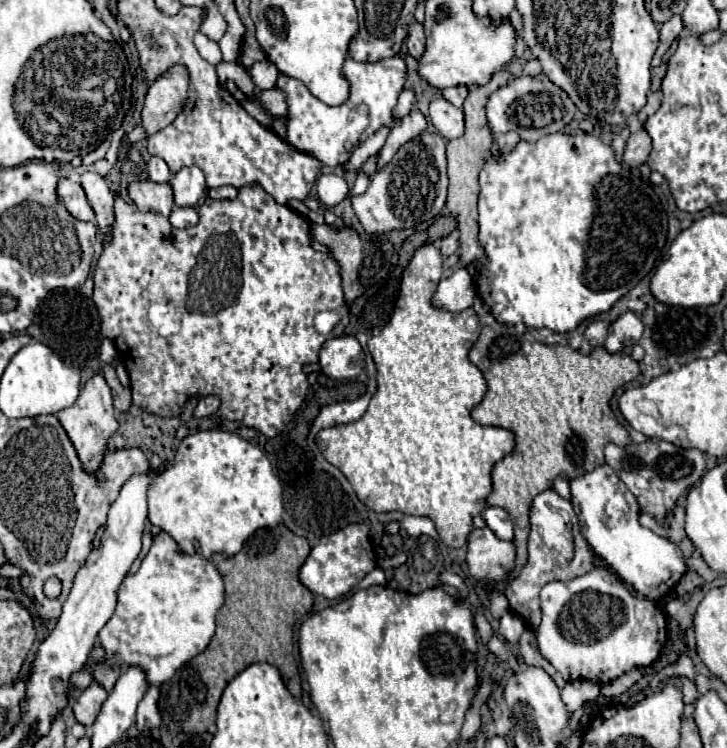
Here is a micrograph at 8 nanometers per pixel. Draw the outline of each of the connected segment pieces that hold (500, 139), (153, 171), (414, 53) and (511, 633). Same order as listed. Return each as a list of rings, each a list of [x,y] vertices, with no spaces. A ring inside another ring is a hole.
[[[515,131],[497,135],[497,145],[499,145],[499,149],[505,151],[505,153],[511,153],[511,151],[515,149],[517,143],[519,143],[519,135],[515,135]]]
[[[151,157],[147,161],[147,175],[155,183],[169,183],[169,179],[171,179],[171,171],[169,171],[167,163],[159,157]]]
[[[413,23],[409,29],[409,37],[407,37],[407,47],[409,47],[409,55],[419,61],[425,53],[425,35],[423,35],[423,25]]]
[[[509,611],[509,613],[505,613],[505,615],[501,617],[499,631],[501,631],[501,635],[503,635],[511,645],[517,645],[521,633],[525,631],[525,623],[523,623],[523,619],[519,619],[519,615],[515,615],[515,613]]]

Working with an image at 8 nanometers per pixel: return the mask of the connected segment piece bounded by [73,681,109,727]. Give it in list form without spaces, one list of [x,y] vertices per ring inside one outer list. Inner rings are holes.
[[[93,681],[87,689],[83,689],[83,691],[79,693],[79,697],[77,697],[77,701],[75,701],[75,707],[73,707],[75,719],[77,719],[81,725],[85,725],[85,727],[93,725],[93,721],[95,721],[99,709],[101,709],[101,705],[103,705],[103,701],[105,701],[107,697],[109,697],[109,693],[107,693],[97,681]]]

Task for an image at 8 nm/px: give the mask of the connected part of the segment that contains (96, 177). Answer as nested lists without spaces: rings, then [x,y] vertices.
[[[81,173],[79,183],[95,211],[97,227],[101,233],[111,231],[113,223],[113,193],[111,193],[111,183],[101,177],[99,173]]]

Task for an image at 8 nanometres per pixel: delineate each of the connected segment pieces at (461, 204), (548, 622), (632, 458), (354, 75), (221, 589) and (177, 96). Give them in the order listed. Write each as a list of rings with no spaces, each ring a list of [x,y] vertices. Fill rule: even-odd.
[[[497,71],[491,79],[491,83],[483,87],[475,87],[469,91],[469,97],[465,99],[463,111],[465,111],[465,135],[459,139],[449,141],[447,145],[447,175],[449,175],[449,197],[447,197],[447,209],[453,213],[453,217],[459,221],[461,231],[461,261],[463,265],[469,265],[471,261],[485,255],[483,245],[479,243],[479,225],[477,225],[477,195],[479,195],[479,171],[485,165],[485,157],[493,145],[493,131],[487,121],[487,101],[489,97],[503,85],[507,85],[511,79],[509,71]]]
[[[597,567],[587,575],[581,575],[571,581],[551,581],[541,589],[541,611],[543,621],[537,627],[537,641],[541,655],[549,659],[549,663],[563,675],[563,679],[587,679],[599,685],[615,681],[623,673],[631,671],[633,667],[647,667],[651,665],[665,641],[667,641],[667,621],[663,613],[649,601],[635,597],[623,581],[609,569]]]
[[[649,439],[637,445],[631,443],[627,447],[609,443],[605,447],[605,463],[637,497],[641,511],[653,515],[657,521],[663,521],[675,509],[677,499],[697,485],[705,473],[705,455],[699,449],[681,449],[659,439]]]
[[[401,57],[381,59],[377,63],[361,63],[355,59],[347,59],[343,65],[343,73],[351,83],[351,99],[343,103],[343,107],[329,107],[317,97],[309,93],[309,89],[299,81],[287,77],[279,77],[277,87],[287,91],[289,101],[289,121],[287,121],[287,143],[299,151],[311,151],[323,165],[343,165],[353,149],[363,143],[367,137],[377,133],[381,127],[397,127],[399,119],[393,117],[393,109],[407,81],[407,65]]]
[[[161,531],[157,537],[153,537],[153,545],[147,557],[141,561],[141,567],[123,579],[117,599],[119,601],[113,617],[99,631],[99,643],[105,649],[107,663],[125,663],[127,667],[137,665],[147,673],[149,685],[161,685],[171,679],[183,663],[209,645],[215,633],[215,615],[225,603],[225,583],[211,559],[205,559],[201,553],[185,553],[169,533]]]
[[[171,65],[159,79],[149,85],[143,105],[143,125],[149,133],[157,133],[171,125],[181,113],[189,93],[189,71],[185,65]]]

